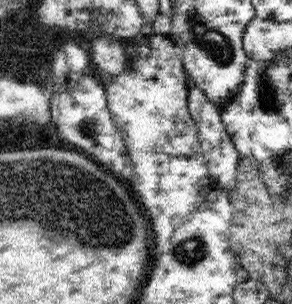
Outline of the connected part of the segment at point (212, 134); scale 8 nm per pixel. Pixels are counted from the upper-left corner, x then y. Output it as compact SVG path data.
M193 83L188 85L188 111L198 126L198 140L200 140L200 147L205 155L210 177L216 184L216 189L224 190L224 188L231 187L236 179L238 161L242 155L236 150L236 146L232 142L233 138L228 134L228 130L226 130L226 126L224 126L219 115L219 109L216 109L204 91Z

